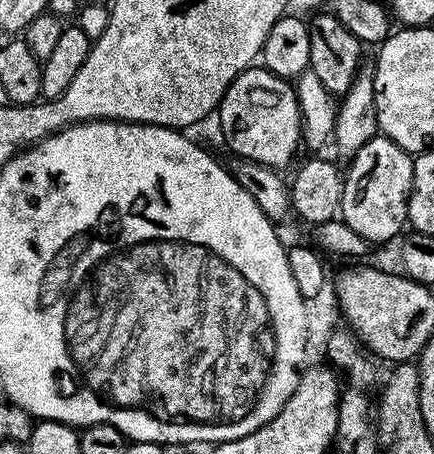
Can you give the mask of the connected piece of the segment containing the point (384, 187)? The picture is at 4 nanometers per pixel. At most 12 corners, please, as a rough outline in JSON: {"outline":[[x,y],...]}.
{"outline":[[380,133],[350,156],[341,218],[368,244],[408,222],[415,160]]}

